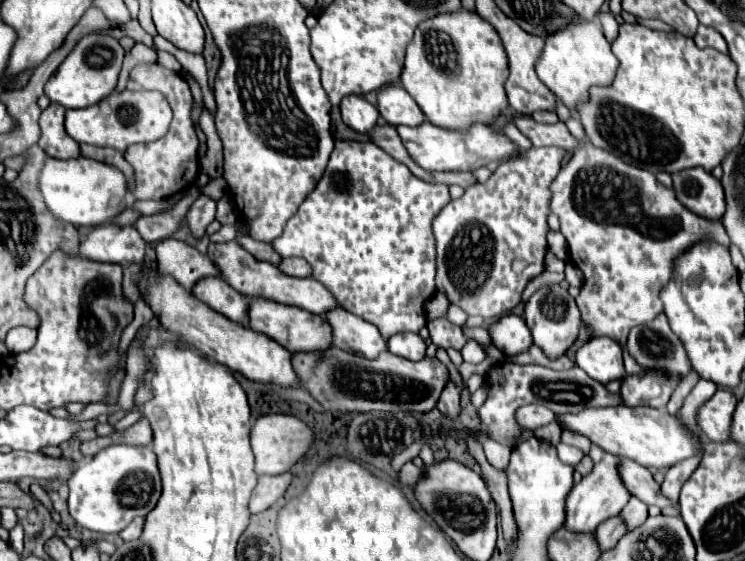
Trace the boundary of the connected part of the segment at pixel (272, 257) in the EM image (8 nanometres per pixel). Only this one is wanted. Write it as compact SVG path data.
M240 235L238 239L238 245L244 247L248 253L252 253L256 259L260 261L268 261L272 265L278 265L280 263L280 255L272 249L270 243L262 243L262 241L254 241L250 235Z

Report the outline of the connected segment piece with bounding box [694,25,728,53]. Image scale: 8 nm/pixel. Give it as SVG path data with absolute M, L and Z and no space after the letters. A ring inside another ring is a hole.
M700 25L698 33L694 35L694 43L696 43L700 49L712 47L712 49L716 49L716 51L720 51L720 53L728 53L728 47L726 47L724 37L720 37L720 33L716 33L716 31L712 31L712 29L704 27L704 25Z

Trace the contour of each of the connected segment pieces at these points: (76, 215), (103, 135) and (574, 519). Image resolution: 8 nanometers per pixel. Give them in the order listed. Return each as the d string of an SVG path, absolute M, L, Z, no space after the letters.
M48 157L40 169L38 177L38 191L54 215L54 219L72 223L76 227L96 227L108 223L114 215L118 215L124 207L126 195L126 181L118 169L112 165L104 165L100 161L92 161L86 157L78 159L54 159Z
M122 91L112 93L104 101L88 109L68 109L66 111L66 133L78 141L96 147L112 147L126 151L134 143L148 143L160 139L172 121L172 109L162 93L156 91Z
M598 445L590 447L588 457L594 461L592 473L582 477L582 481L576 483L566 497L564 529L572 531L572 533L594 533L602 521L606 521L608 517L616 517L620 513L620 509L624 509L624 505L628 503L628 497L630 497L630 493L622 485L620 477L616 477L616 457L612 457Z

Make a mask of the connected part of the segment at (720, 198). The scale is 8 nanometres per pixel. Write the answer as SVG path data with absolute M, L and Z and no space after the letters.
M700 167L682 169L672 175L674 191L678 201L688 207L698 217L720 221L726 203L724 203L724 189L722 183L708 171Z

